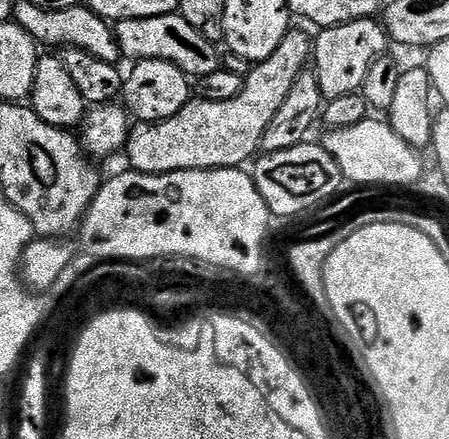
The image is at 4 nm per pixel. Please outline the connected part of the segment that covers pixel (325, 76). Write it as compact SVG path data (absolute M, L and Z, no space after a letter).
M376 18L354 20L354 24L342 24L338 28L319 31L314 38L314 73L325 99L360 90L366 80L366 72L370 72L370 66L376 58L389 53L388 46L388 31Z

